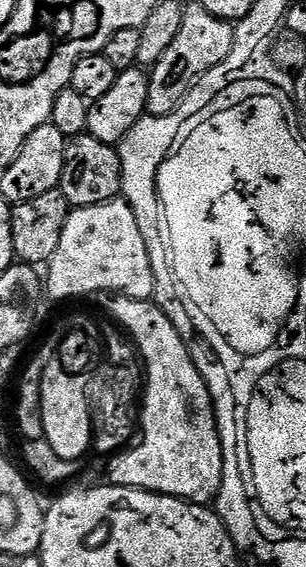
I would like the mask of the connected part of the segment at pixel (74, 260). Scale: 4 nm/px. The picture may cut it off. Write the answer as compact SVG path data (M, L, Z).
M120 198L97 206L71 208L61 246L45 268L45 292L55 300L75 300L98 292L151 300L155 294L155 275L137 218L127 201Z

